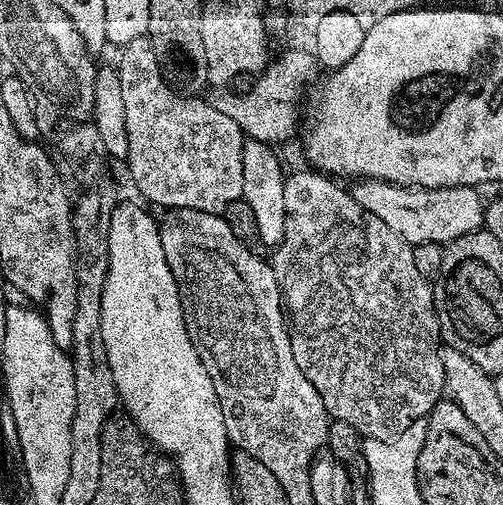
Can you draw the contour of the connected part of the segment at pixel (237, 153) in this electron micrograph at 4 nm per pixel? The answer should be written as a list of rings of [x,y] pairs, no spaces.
[[[164,74],[157,78],[157,82],[145,82],[145,78],[141,78],[141,86],[137,86],[137,90],[141,90],[141,94],[133,94],[133,118],[129,118],[129,126],[126,128],[127,144],[129,145],[127,166],[129,166],[129,174],[133,177],[138,192],[146,198],[144,201],[146,203],[154,202],[155,205],[165,206],[164,208],[169,210],[198,210],[208,214],[221,214],[227,208],[227,204],[238,201],[243,192],[243,148],[246,141],[239,124],[235,124],[235,120],[231,120],[231,116],[219,112],[219,108],[212,106],[208,100],[202,100],[197,96],[186,96],[174,90],[165,81]]]

